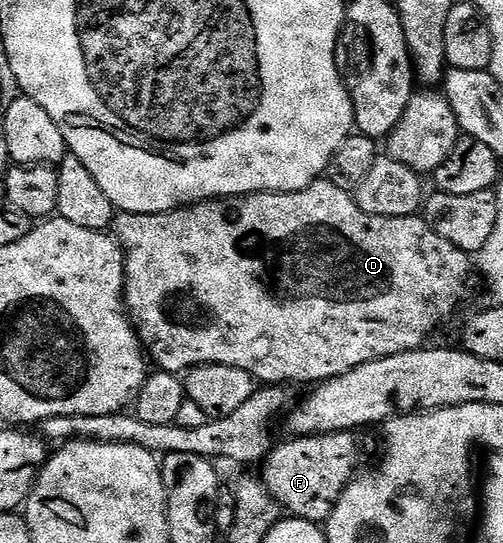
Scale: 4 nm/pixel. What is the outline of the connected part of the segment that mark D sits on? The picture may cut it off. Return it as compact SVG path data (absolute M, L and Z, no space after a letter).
M318 179L297 193L249 193L242 197L202 201L168 213L120 213L114 221L114 233L126 258L124 303L154 365L156 360L155 368L184 375L200 365L229 365L251 373L257 382L268 387L280 387L285 383L293 386L323 383L331 377L346 375L346 371L354 371L354 367L362 367L362 363L421 348L427 342L424 340L455 311L456 305L463 303L472 273L474 277L473 258L446 243L423 216L371 217L358 207L353 194L342 191L342 187L334 187L327 179Z

